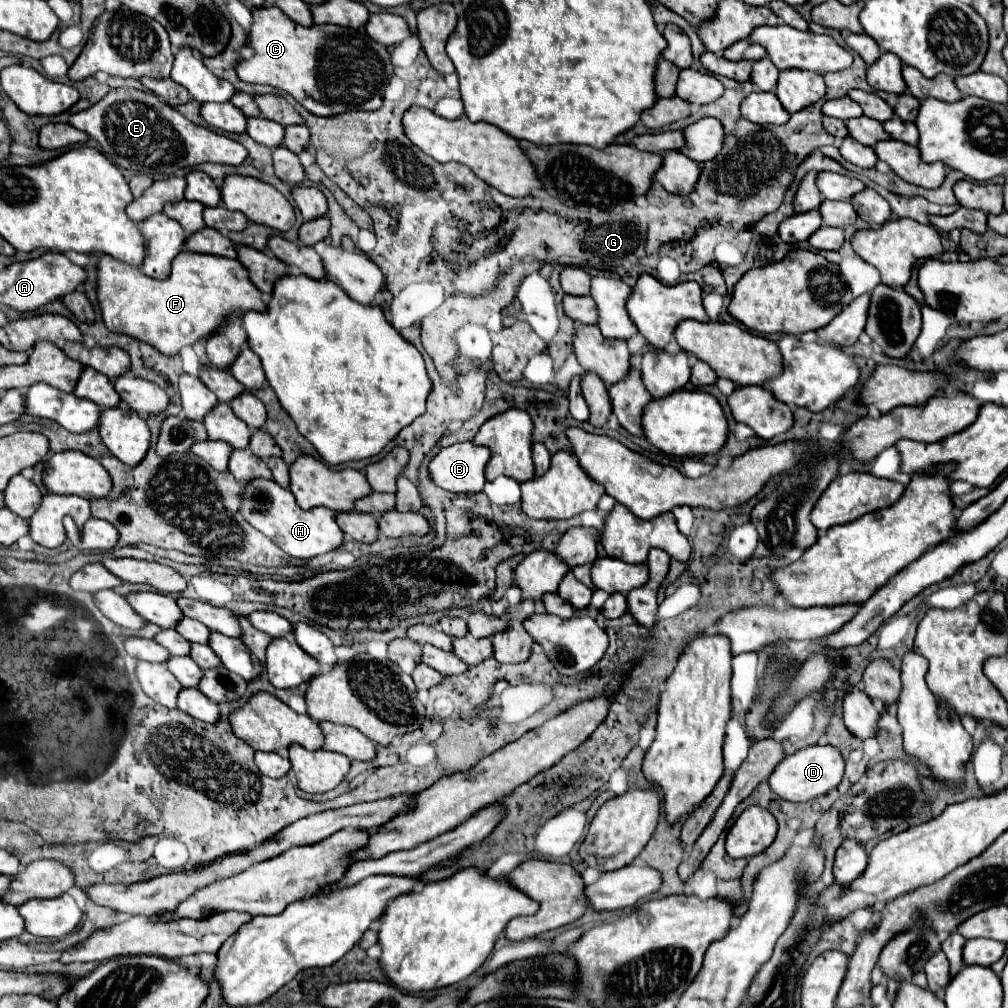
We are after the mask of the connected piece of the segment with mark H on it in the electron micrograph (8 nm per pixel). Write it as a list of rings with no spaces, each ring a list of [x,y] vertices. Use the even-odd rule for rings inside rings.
[[[257,478],[245,484],[241,514],[249,524],[261,530],[267,538],[271,538],[283,552],[293,558],[309,560],[313,556],[337,550],[343,544],[343,532],[335,522],[335,512],[331,512],[329,508],[301,510],[293,500],[293,494],[273,480]]]

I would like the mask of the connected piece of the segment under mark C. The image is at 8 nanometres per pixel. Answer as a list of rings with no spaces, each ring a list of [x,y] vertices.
[[[275,6],[253,10],[249,46],[255,50],[255,56],[237,64],[239,78],[281,88],[315,116],[381,108],[385,86],[393,76],[389,50],[371,40],[365,30],[341,28],[335,24],[305,28],[293,24],[293,20]]]

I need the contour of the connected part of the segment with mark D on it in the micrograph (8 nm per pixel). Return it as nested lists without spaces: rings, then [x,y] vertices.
[[[807,746],[791,756],[785,756],[785,760],[773,770],[769,776],[769,786],[777,796],[781,796],[787,802],[809,802],[817,796],[827,794],[833,790],[841,778],[843,778],[843,756],[833,746]]]

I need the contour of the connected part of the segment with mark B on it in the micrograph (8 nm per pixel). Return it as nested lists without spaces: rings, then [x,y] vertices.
[[[461,442],[441,448],[429,462],[431,480],[453,494],[477,494],[485,484],[485,466],[491,452],[473,442]]]

